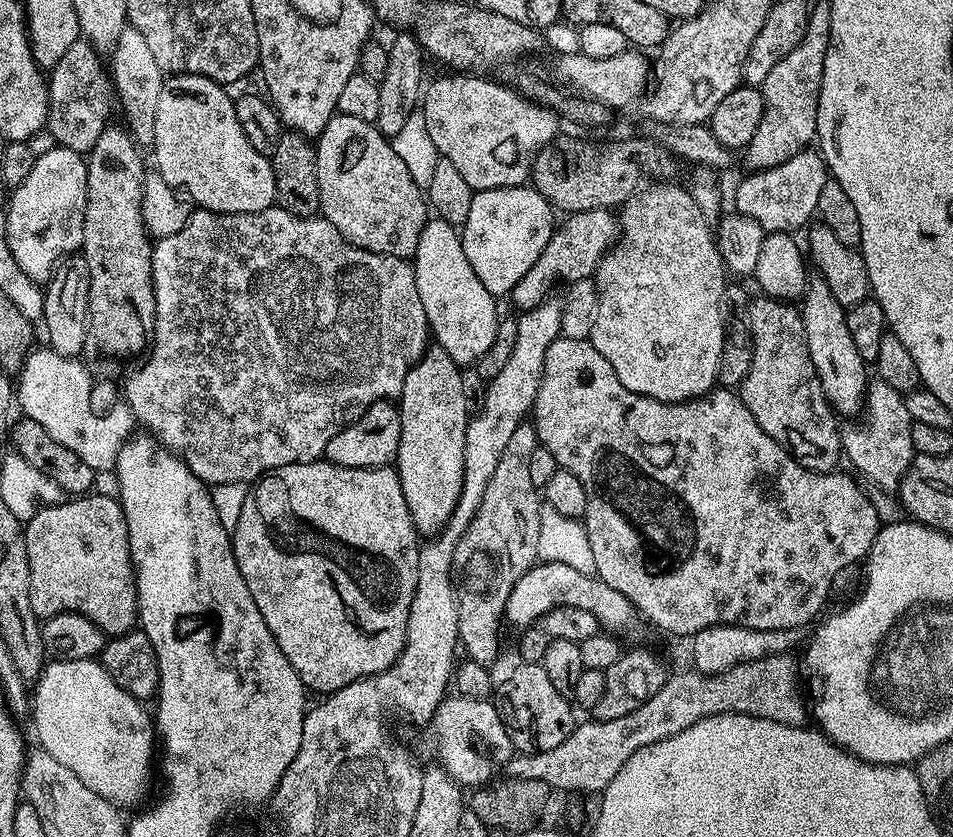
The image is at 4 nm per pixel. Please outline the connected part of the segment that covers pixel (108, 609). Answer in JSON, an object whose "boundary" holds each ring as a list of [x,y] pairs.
{"boundary":[[[96,495],[42,506],[24,524],[30,562],[30,606],[38,618],[77,612],[111,638],[137,627],[140,607],[124,511],[115,495]]]}

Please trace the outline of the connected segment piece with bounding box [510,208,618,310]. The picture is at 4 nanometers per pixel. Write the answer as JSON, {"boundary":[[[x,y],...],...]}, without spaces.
{"boundary":[[[607,208],[573,212],[563,217],[564,225],[553,231],[550,242],[546,242],[546,250],[538,254],[538,262],[526,270],[522,280],[514,286],[510,293],[510,300],[517,304],[517,309],[527,310],[538,306],[543,300],[549,299],[556,280],[571,282],[573,280],[587,280],[596,271],[608,249],[618,239],[618,220]]]}

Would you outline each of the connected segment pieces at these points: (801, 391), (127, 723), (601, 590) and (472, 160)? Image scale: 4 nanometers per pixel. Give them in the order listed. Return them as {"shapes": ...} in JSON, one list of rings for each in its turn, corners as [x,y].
{"shapes":[[[[763,294],[749,299],[748,335],[752,357],[750,370],[740,383],[738,395],[740,401],[754,414],[754,422],[762,426],[774,442],[778,442],[804,468],[815,472],[830,472],[842,460],[841,429],[836,428],[837,413],[824,397],[822,386],[818,382],[818,374],[814,370],[814,362],[810,362],[810,346],[806,346],[806,330],[801,309],[795,303],[774,300]]],[[[99,659],[91,660],[52,660],[45,663],[44,669],[40,671],[40,676],[34,681],[36,688],[36,696],[30,700],[30,717],[36,723],[36,736],[40,739],[39,747],[50,753],[54,758],[58,758],[58,762],[62,762],[62,766],[66,766],[70,770],[74,770],[74,774],[78,774],[78,778],[82,778],[82,782],[86,782],[86,786],[90,786],[90,790],[94,790],[94,794],[98,794],[102,798],[109,800],[111,804],[117,806],[125,806],[124,804],[136,804],[148,792],[148,779],[151,778],[152,772],[154,776],[154,756],[152,760],[152,751],[158,748],[158,733],[154,723],[154,716],[151,711],[148,712],[141,701],[136,700],[126,690],[122,690],[122,686],[118,686],[118,682],[114,682],[114,678],[110,678],[110,674],[106,674],[104,665]]],[[[562,562],[536,563],[518,582],[514,584],[514,590],[510,590],[510,598],[506,602],[506,610],[503,619],[508,620],[517,630],[525,627],[524,621],[524,592],[548,592],[548,604],[560,605],[565,608],[576,608],[580,612],[594,614],[594,618],[600,623],[601,629],[612,634],[619,634],[623,628],[632,624],[634,609],[632,603],[626,598],[626,594],[618,594],[614,586],[606,586],[599,576],[595,574],[582,574],[582,570],[574,570],[571,566],[562,566]]],[[[480,74],[448,75],[452,76],[429,83],[422,96],[426,130],[436,151],[454,162],[473,192],[521,187],[529,179],[536,153],[555,141],[561,117],[551,107],[531,98],[523,100],[514,89],[495,84],[495,79]]]]}

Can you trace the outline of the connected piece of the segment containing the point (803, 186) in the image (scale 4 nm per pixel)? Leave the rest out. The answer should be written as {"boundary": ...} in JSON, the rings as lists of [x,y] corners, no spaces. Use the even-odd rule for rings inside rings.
{"boundary":[[[816,150],[799,152],[794,154],[794,158],[778,166],[756,170],[748,175],[752,176],[746,177],[736,188],[735,211],[758,222],[758,226],[762,226],[768,234],[773,232],[796,234],[800,227],[803,229],[816,216],[822,186],[826,186],[830,178],[824,157]]]}

